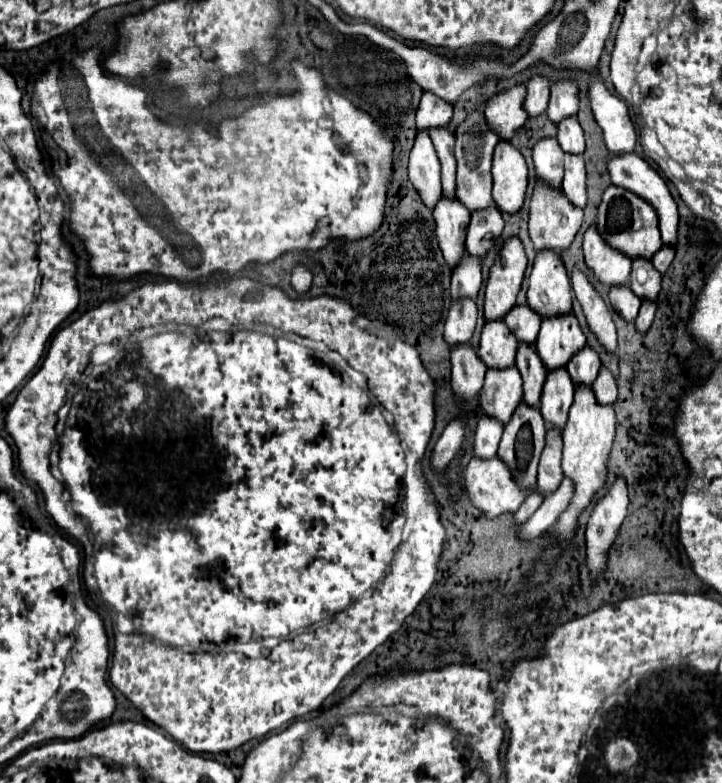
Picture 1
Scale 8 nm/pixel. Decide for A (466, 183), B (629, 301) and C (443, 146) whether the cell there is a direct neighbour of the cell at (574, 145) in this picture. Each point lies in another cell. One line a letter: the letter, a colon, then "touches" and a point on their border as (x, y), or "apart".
A: apart
B: apart
C: apart

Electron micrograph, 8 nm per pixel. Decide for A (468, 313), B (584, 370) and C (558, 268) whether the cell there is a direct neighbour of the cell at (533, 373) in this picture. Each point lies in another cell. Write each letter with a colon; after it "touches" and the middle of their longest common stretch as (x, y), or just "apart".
A: apart
B: apart
C: apart

